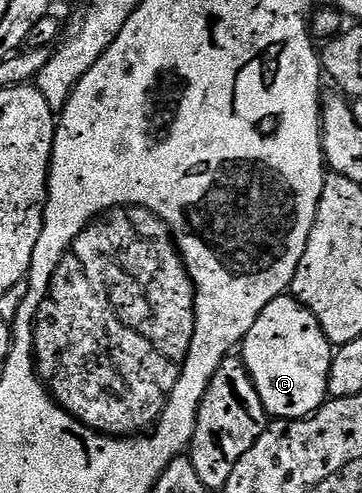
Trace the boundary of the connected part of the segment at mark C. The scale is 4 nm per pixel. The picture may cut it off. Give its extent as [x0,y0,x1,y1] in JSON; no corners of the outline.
[242,296,334,420]

